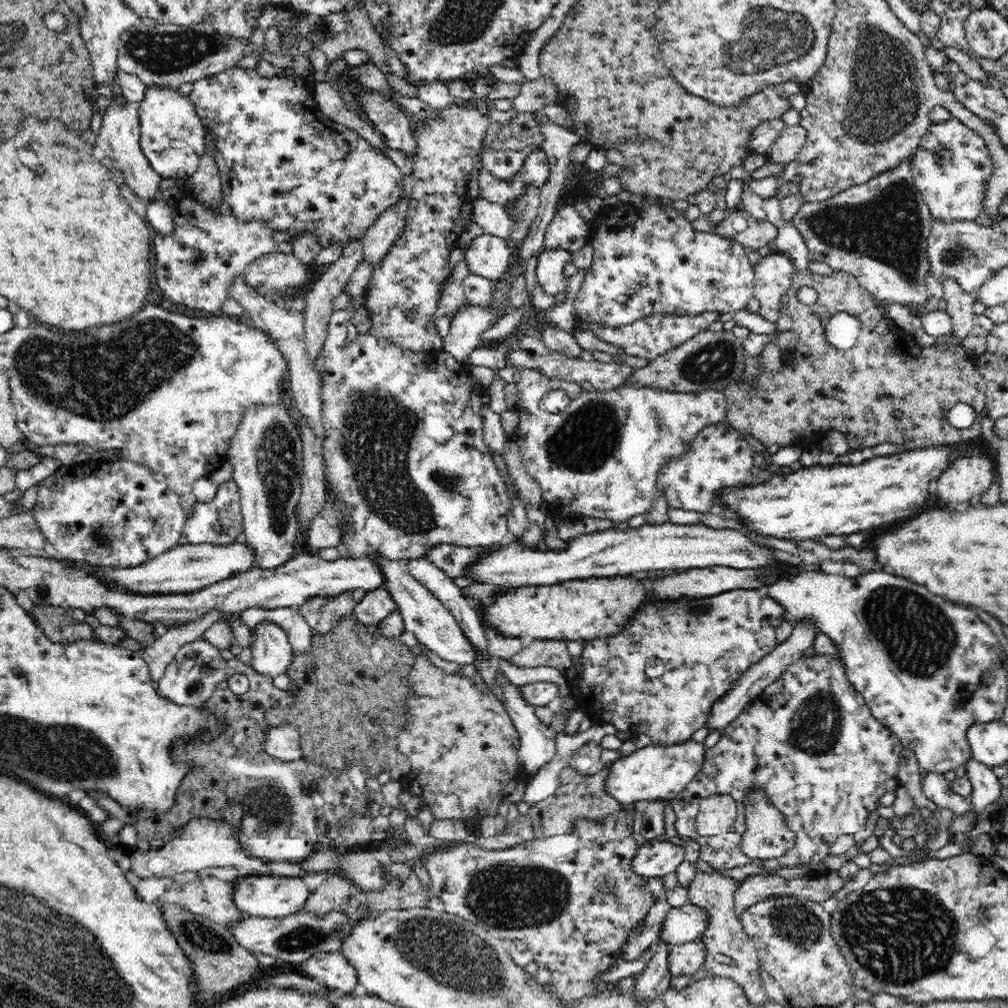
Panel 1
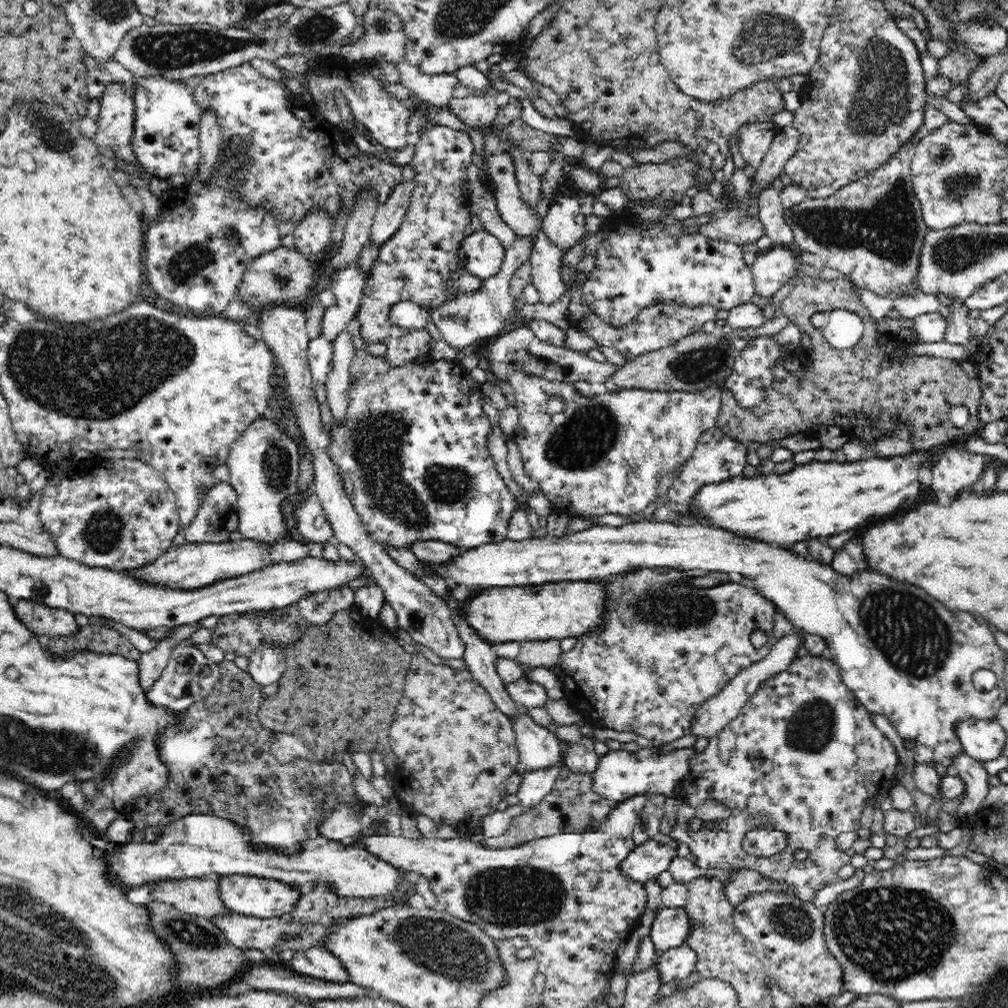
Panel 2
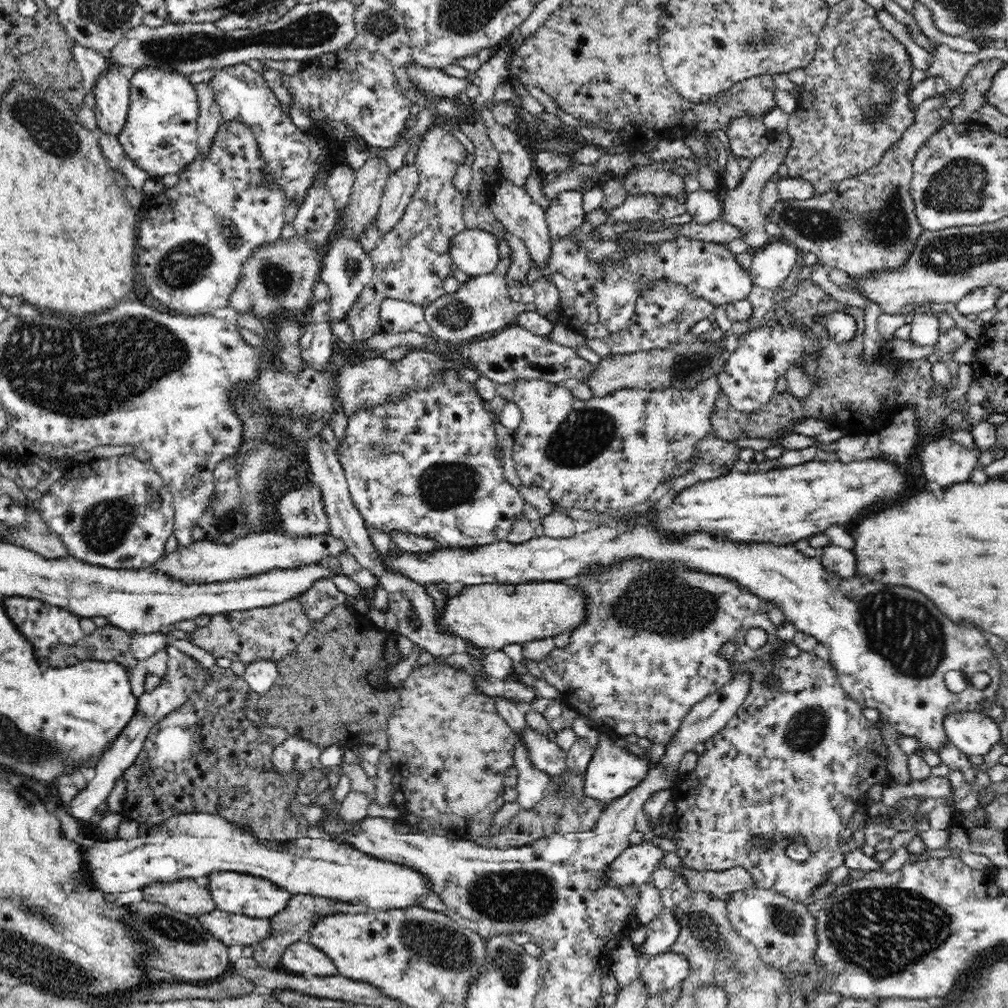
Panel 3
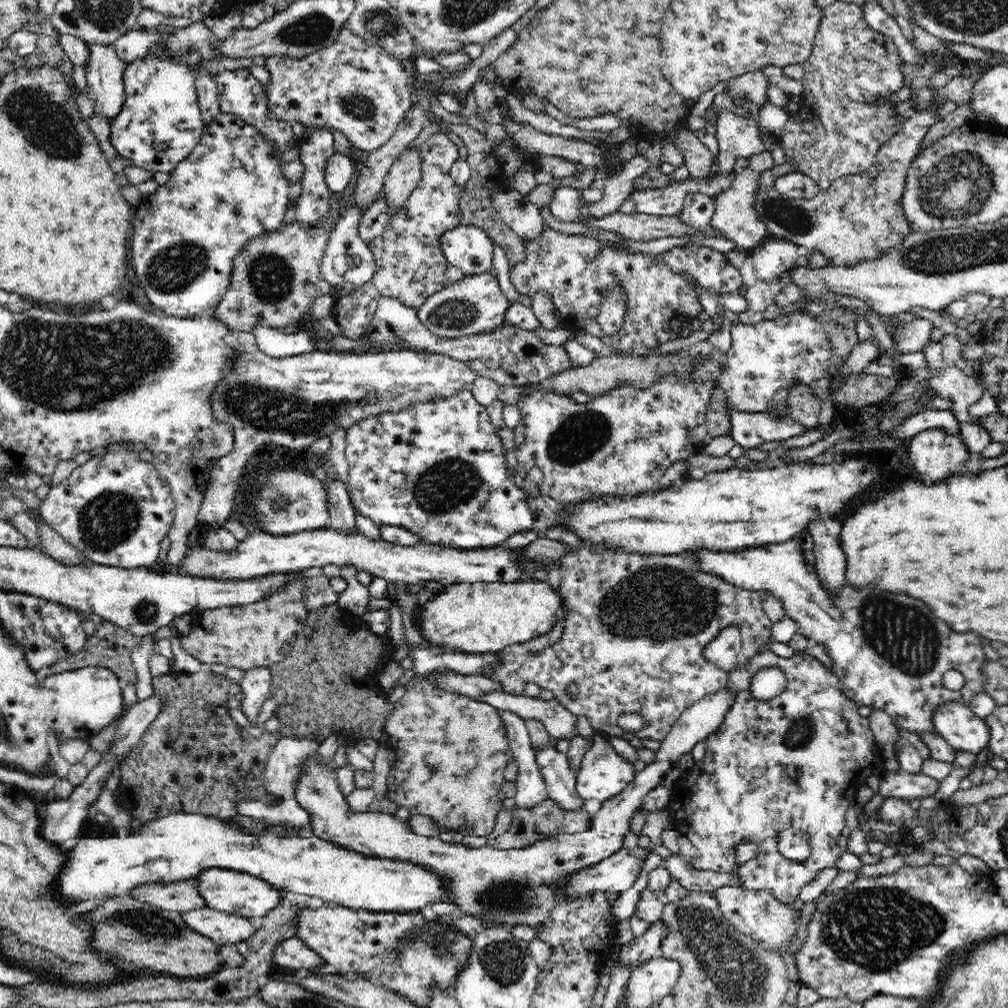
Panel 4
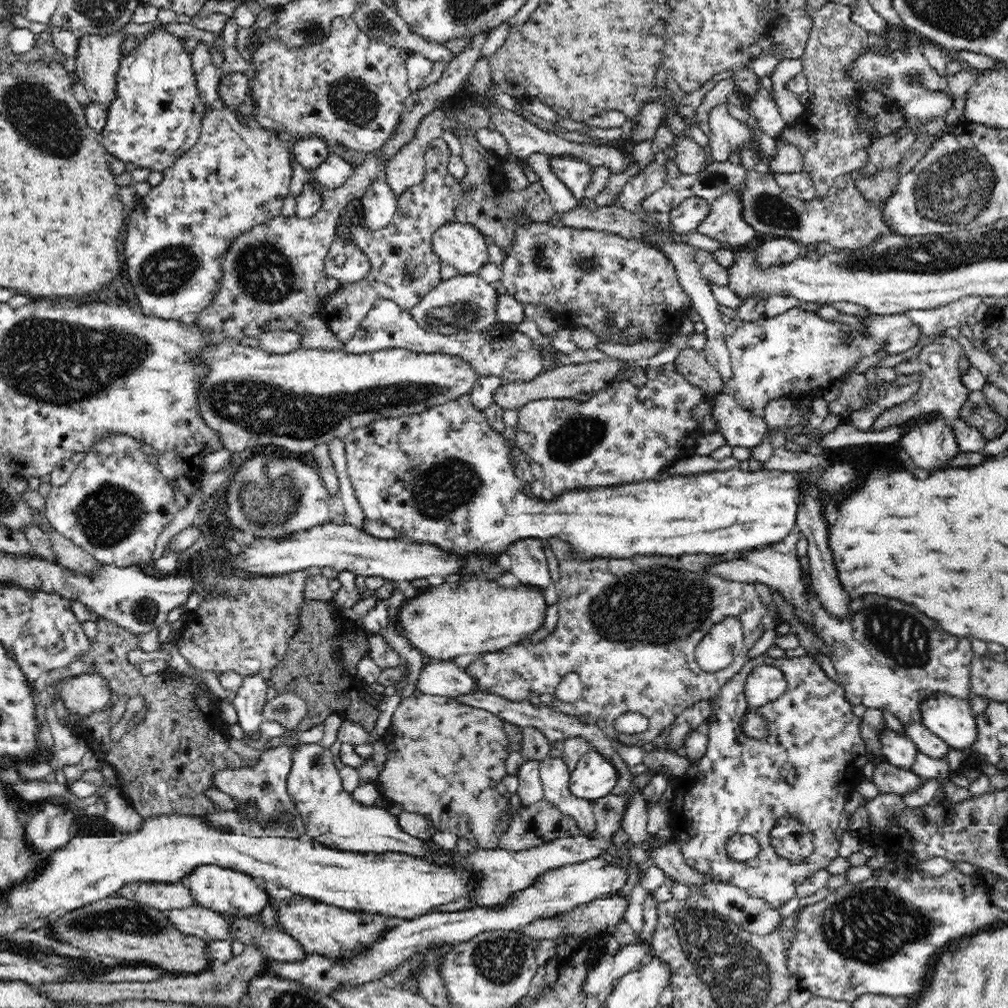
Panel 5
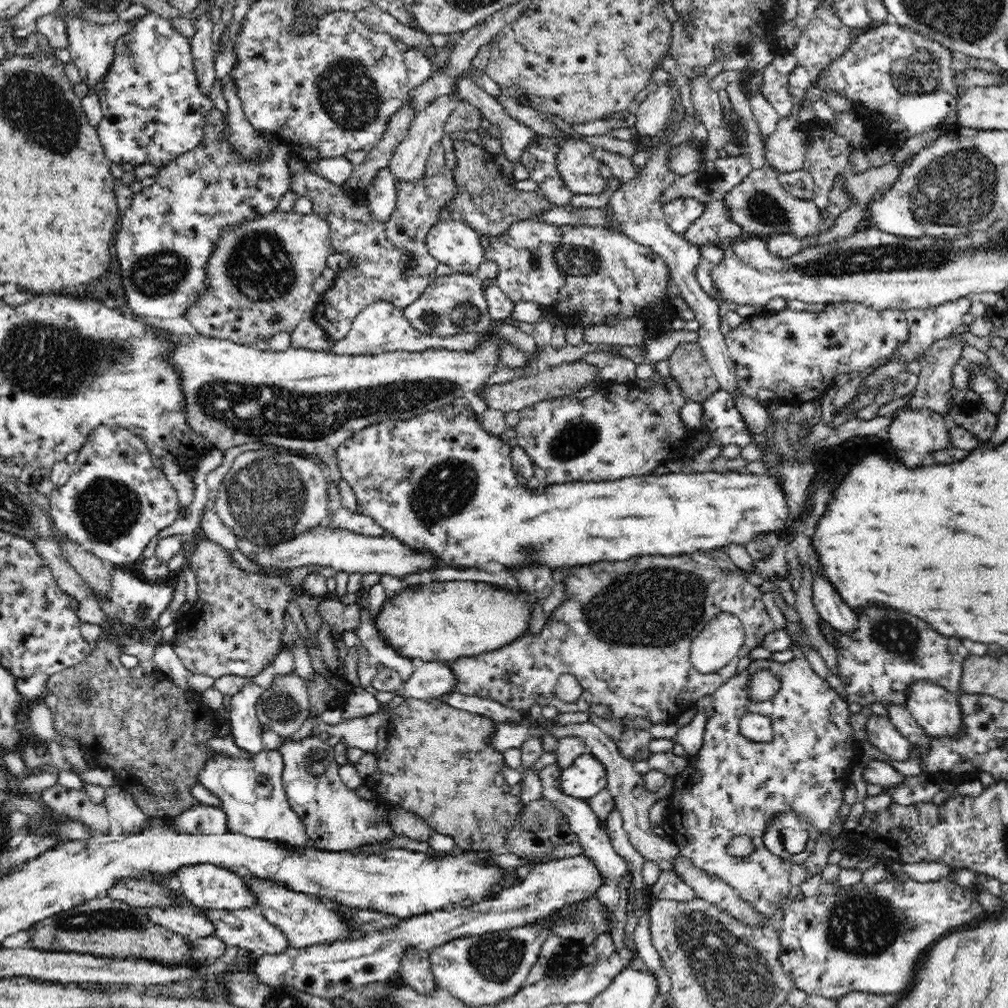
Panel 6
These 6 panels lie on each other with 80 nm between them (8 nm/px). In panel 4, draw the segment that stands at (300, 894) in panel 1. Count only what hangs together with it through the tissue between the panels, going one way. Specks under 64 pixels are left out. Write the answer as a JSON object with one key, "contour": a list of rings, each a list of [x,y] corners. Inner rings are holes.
{"contour":[[[210,869],[199,876],[199,889],[206,899],[208,907],[227,912],[228,914],[238,914],[240,917],[247,917],[252,920],[261,921],[268,916],[275,908],[280,906],[282,899],[281,889],[276,888],[268,881],[241,873],[235,870]]]}

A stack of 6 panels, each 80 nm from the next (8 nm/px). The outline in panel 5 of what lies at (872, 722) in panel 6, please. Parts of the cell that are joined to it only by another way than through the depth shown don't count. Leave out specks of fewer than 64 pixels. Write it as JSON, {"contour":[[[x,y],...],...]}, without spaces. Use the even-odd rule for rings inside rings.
{"contour":[[[889,728],[880,736],[883,745],[884,759],[899,768],[910,771],[916,764],[916,756],[920,752],[913,740],[907,736],[896,734]]]}

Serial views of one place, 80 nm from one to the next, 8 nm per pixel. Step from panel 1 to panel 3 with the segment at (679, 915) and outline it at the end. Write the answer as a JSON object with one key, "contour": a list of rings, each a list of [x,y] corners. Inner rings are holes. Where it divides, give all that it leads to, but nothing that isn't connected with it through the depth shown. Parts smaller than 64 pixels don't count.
{"contour":[[[664,908],[660,914],[658,914],[651,922],[645,924],[647,937],[643,946],[637,947],[637,952],[644,952],[643,956],[649,954],[649,956],[655,957],[662,952],[666,952],[671,949],[671,946],[678,940],[681,933],[680,920],[676,917],[677,909]]]}

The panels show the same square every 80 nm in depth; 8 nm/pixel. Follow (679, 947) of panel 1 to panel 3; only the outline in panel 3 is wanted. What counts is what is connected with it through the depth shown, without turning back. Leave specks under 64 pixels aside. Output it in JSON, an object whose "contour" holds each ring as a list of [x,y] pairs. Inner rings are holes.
{"contour":[[[670,949],[644,962],[641,969],[640,975],[654,995],[658,990],[672,988],[690,976],[689,954]]]}

